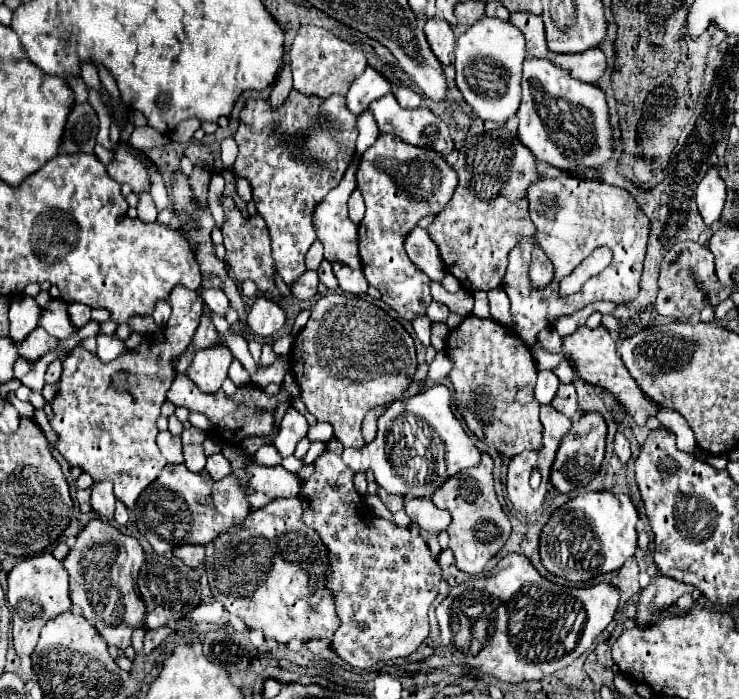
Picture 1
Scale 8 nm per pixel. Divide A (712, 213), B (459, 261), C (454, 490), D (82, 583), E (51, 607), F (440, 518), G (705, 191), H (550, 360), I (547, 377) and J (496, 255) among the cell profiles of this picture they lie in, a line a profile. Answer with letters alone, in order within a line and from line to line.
A G
B J
C
D
E
F
H
I

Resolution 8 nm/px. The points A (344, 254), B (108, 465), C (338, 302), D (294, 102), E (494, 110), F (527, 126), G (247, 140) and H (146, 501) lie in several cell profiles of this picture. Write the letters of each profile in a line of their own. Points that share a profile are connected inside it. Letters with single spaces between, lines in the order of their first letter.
A
B
C
D G
E
F
H

